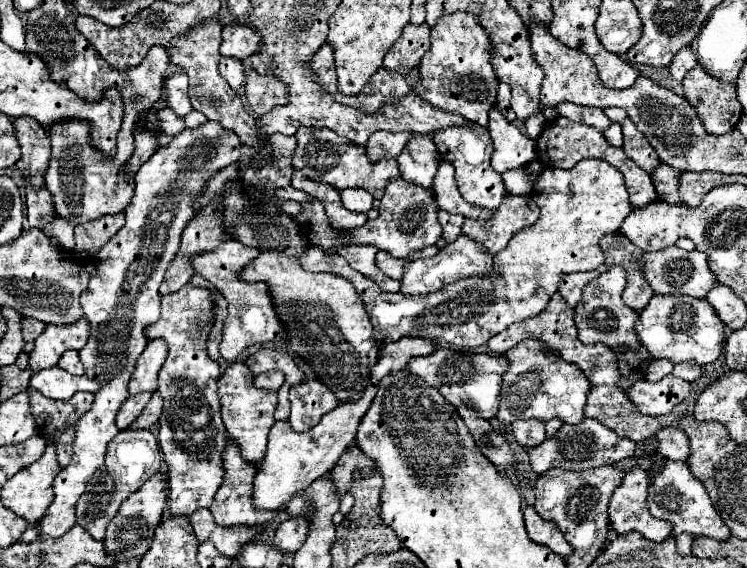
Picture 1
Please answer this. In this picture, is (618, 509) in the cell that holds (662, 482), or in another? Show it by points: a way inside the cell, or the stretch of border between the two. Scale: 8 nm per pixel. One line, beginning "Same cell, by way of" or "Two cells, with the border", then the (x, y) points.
Two cells, with the border (663, 459), (662, 469), (653, 475), (651, 486), (648, 490), (647, 503), (653, 517), (668, 521), (672, 525), (672, 536)

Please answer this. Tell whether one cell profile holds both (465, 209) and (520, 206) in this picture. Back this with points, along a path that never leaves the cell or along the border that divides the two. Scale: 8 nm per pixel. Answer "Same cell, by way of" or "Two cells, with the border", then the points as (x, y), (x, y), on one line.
Two cells, with the border (466, 218), (471, 218), (472, 220), (487, 220), (488, 218), (491, 218), (493, 216), (494, 210)

